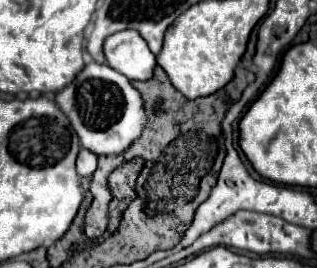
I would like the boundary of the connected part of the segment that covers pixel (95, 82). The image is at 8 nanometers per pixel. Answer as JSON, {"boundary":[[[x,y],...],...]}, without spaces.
{"boundary":[[[88,63],[76,79],[56,93],[56,103],[70,119],[80,145],[96,155],[120,155],[124,153],[144,131],[148,117],[142,103],[142,95],[130,85],[130,81],[104,63]]]}

